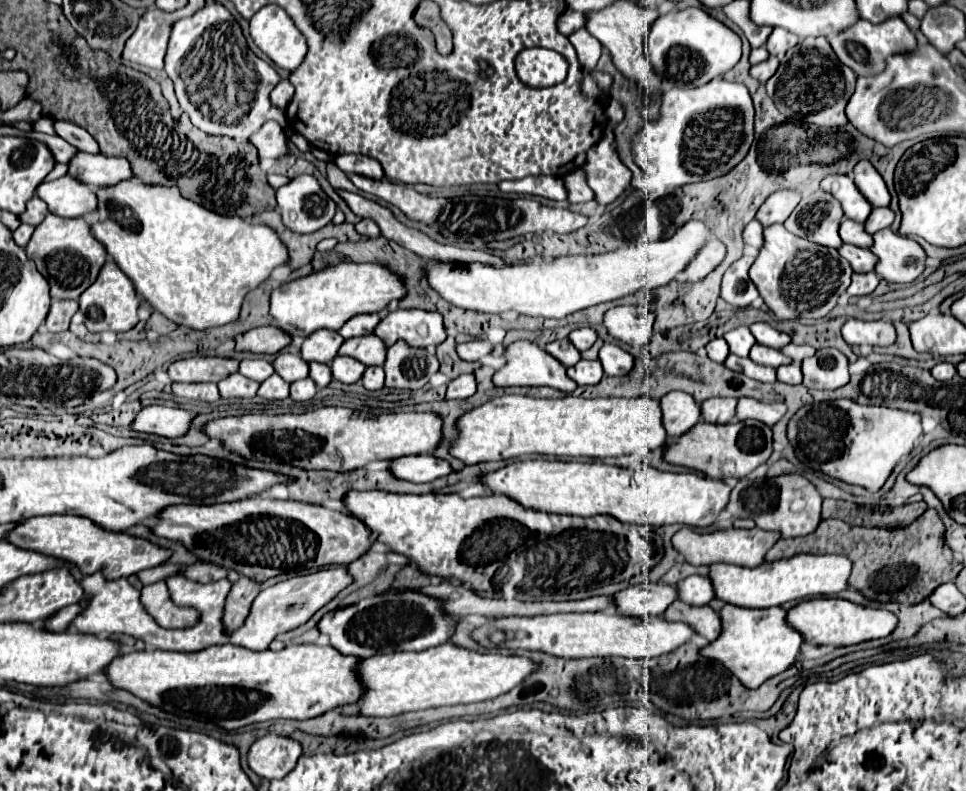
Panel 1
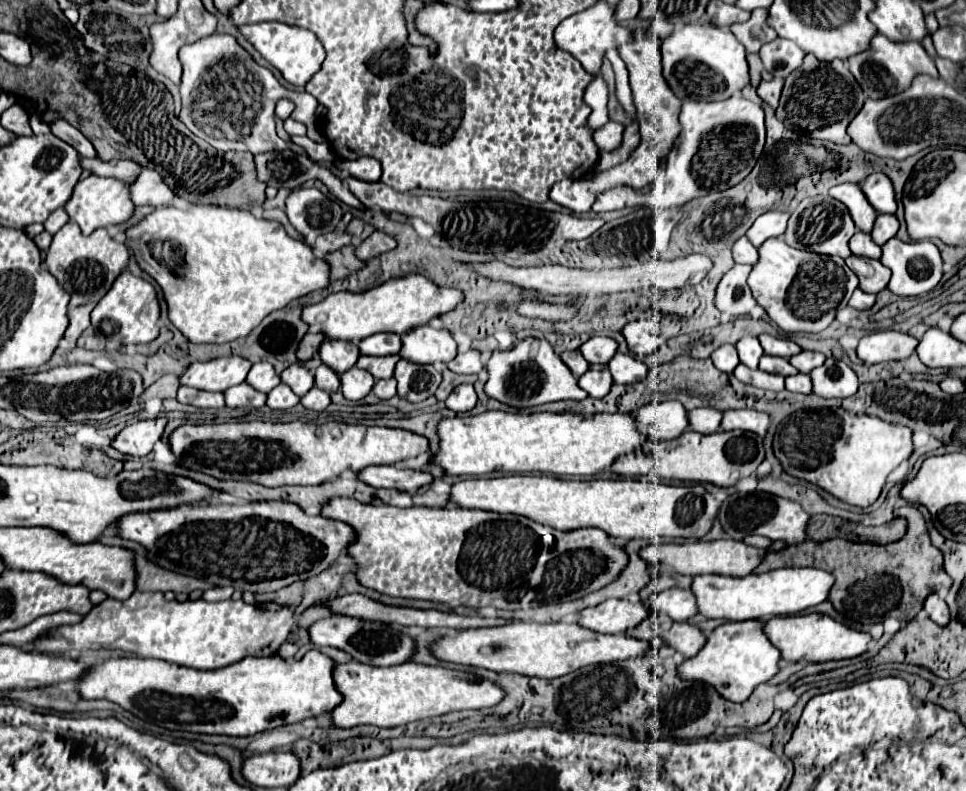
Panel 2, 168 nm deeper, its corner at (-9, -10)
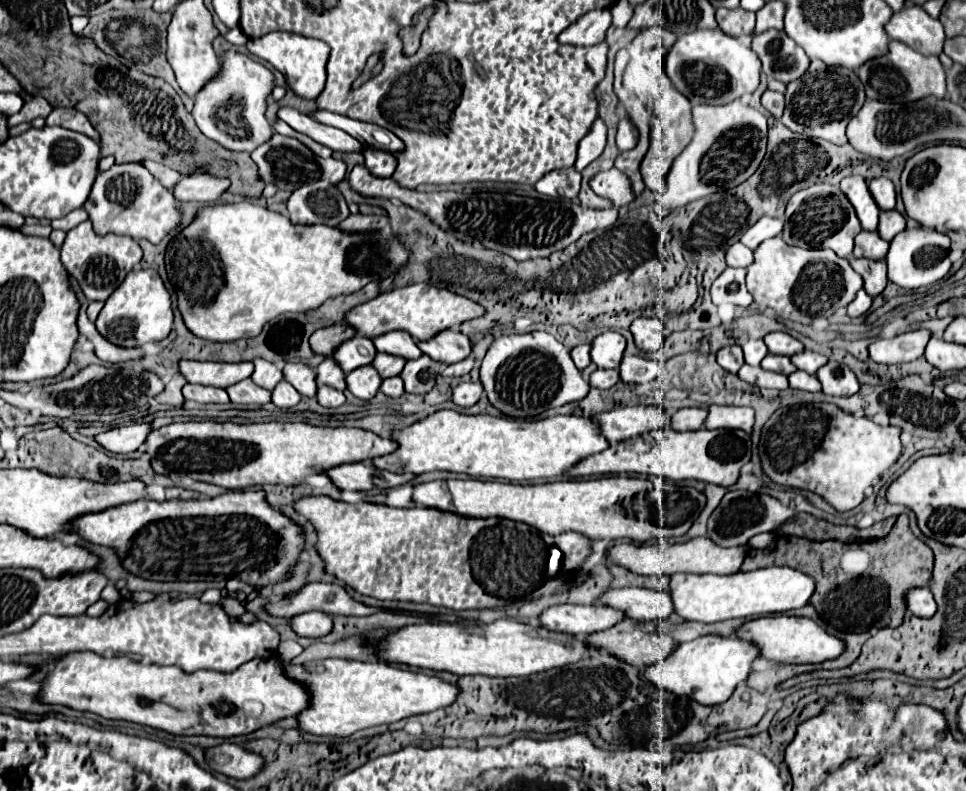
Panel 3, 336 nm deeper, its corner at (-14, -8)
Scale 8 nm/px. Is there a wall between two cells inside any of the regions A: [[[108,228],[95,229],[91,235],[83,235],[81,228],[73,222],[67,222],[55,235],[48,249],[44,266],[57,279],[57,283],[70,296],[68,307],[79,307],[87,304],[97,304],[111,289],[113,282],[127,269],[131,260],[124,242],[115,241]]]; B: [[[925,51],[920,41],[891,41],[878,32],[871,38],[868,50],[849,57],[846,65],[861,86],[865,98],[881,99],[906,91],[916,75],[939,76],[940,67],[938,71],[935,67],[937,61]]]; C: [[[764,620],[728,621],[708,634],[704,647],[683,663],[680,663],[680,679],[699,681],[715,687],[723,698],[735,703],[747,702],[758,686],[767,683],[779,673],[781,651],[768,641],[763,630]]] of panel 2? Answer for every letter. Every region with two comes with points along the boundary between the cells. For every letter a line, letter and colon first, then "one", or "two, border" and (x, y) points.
A: one
B: one
C: one

